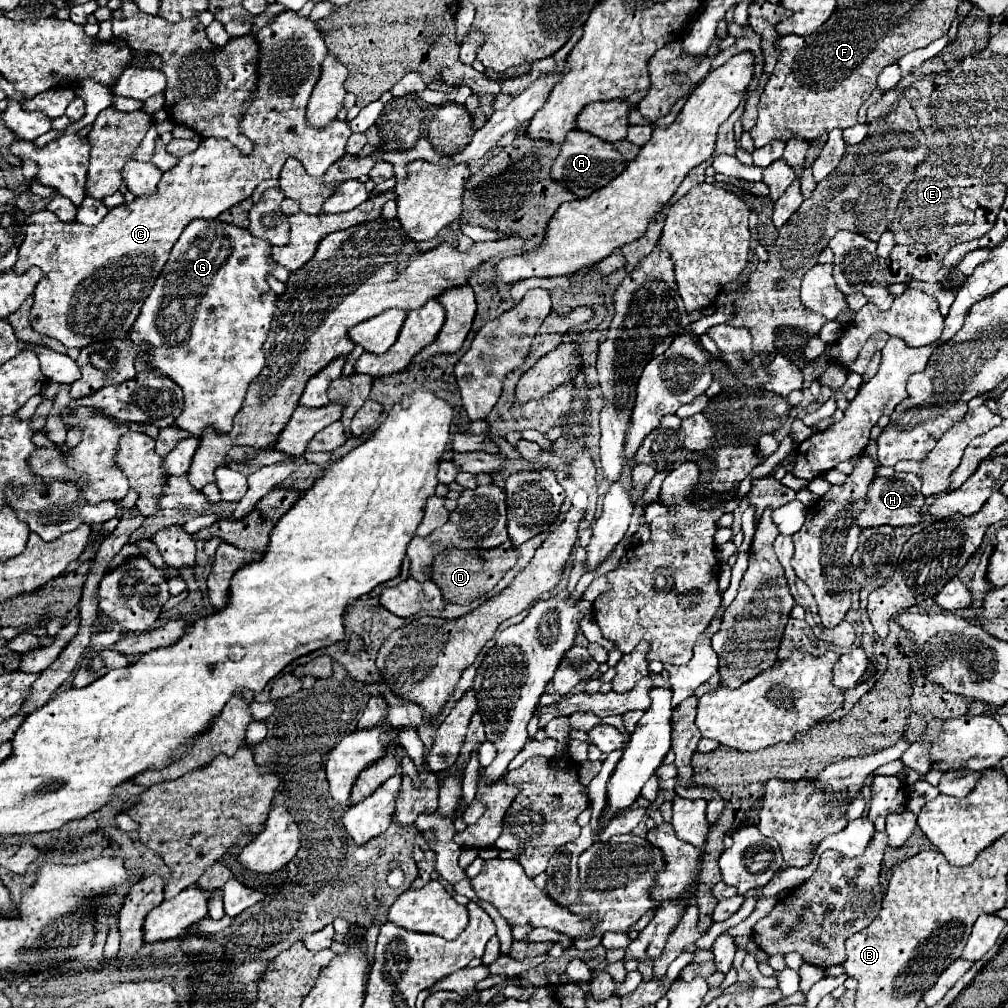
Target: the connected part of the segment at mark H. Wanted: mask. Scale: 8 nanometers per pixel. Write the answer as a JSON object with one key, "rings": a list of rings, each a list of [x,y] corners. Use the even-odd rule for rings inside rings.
{"rings":[[[896,473],[892,479],[878,477],[874,485],[868,489],[868,507],[858,515],[858,525],[862,529],[892,525],[892,527],[912,527],[924,521],[924,503],[926,497],[922,495],[922,481],[914,473]]]}

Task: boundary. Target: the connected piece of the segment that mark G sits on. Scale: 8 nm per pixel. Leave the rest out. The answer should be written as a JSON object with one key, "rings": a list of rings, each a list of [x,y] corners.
{"rings":[[[194,219],[172,247],[166,269],[162,269],[162,277],[158,277],[146,305],[142,305],[130,339],[134,345],[150,345],[150,351],[140,355],[142,361],[150,369],[170,377],[184,391],[184,411],[176,421],[180,429],[196,437],[202,437],[208,427],[216,433],[230,433],[232,419],[242,407],[248,385],[266,365],[262,345],[276,311],[276,295],[266,281],[272,275],[272,265],[272,245],[268,241],[254,237],[248,229],[218,219]]]}

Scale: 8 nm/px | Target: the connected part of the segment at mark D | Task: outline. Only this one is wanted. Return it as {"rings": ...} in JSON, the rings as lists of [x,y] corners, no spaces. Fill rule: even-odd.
{"rings":[[[510,539],[494,549],[444,551],[438,555],[438,561],[434,563],[432,579],[442,589],[444,601],[450,601],[456,605],[470,605],[472,601],[480,599],[482,595],[492,591],[496,587],[496,583],[504,577],[504,573],[516,565],[516,561],[518,561],[518,551]]]}

